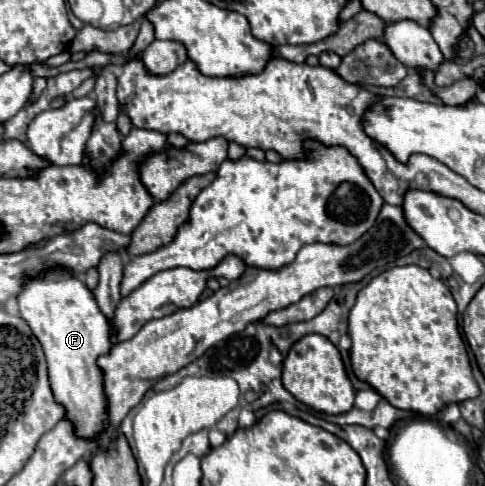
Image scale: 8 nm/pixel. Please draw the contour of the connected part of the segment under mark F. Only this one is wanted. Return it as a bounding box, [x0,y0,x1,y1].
[20,269,110,439]

